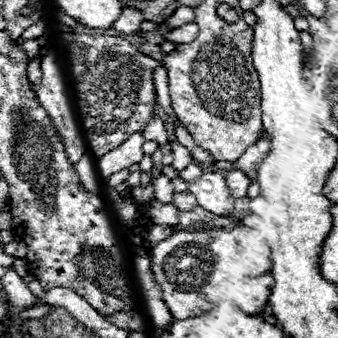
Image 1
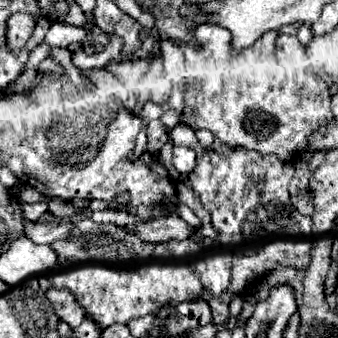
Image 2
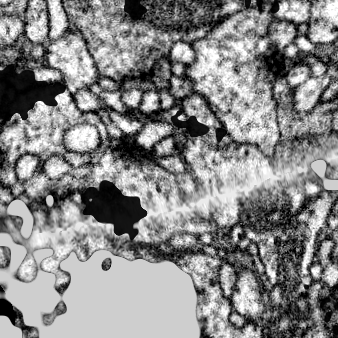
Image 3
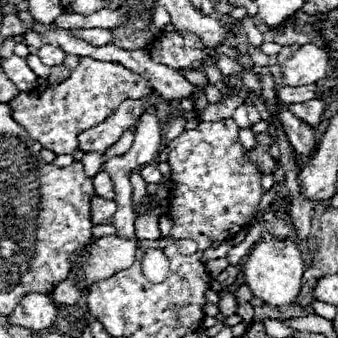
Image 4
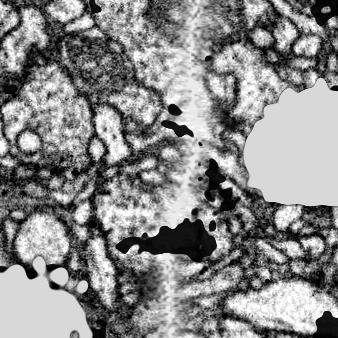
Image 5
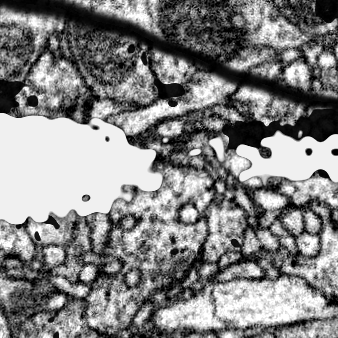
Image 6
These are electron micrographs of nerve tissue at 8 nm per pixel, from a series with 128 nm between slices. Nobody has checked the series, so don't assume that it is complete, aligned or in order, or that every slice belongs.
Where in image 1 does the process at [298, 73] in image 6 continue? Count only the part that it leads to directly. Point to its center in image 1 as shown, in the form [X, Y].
[250, 294]

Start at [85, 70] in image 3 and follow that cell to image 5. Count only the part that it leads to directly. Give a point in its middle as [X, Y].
[108, 125]

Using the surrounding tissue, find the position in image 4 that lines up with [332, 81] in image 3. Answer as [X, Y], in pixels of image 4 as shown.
[55, 15]

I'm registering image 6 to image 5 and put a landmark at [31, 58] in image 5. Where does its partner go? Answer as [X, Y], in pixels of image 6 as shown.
[42, 26]

